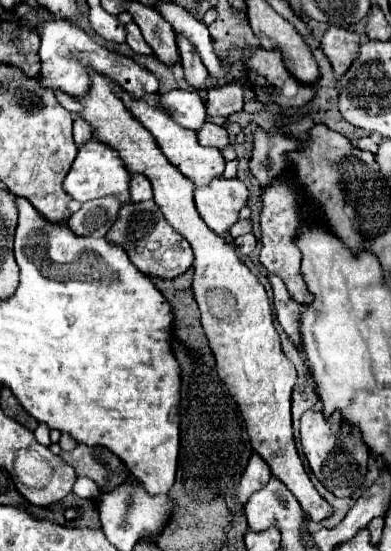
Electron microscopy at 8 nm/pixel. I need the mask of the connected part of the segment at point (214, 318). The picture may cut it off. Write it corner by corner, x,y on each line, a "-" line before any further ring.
91,73
91,81
93,85
89,97
77,101
83,105
81,117
93,127
93,137
111,145
131,173
149,177
155,203
171,227
189,241
195,253
193,293
201,309
201,325
215,355
217,373
227,385
229,395
239,405
253,449
267,461
273,477
277,477
295,495
309,521
321,523
333,515
333,507
313,487
295,449
291,427
291,391
297,381
297,373
281,351
265,287
241,261
233,245
213,233
199,217
193,201
195,185
169,163
155,137
123,105
117,89
97,73

